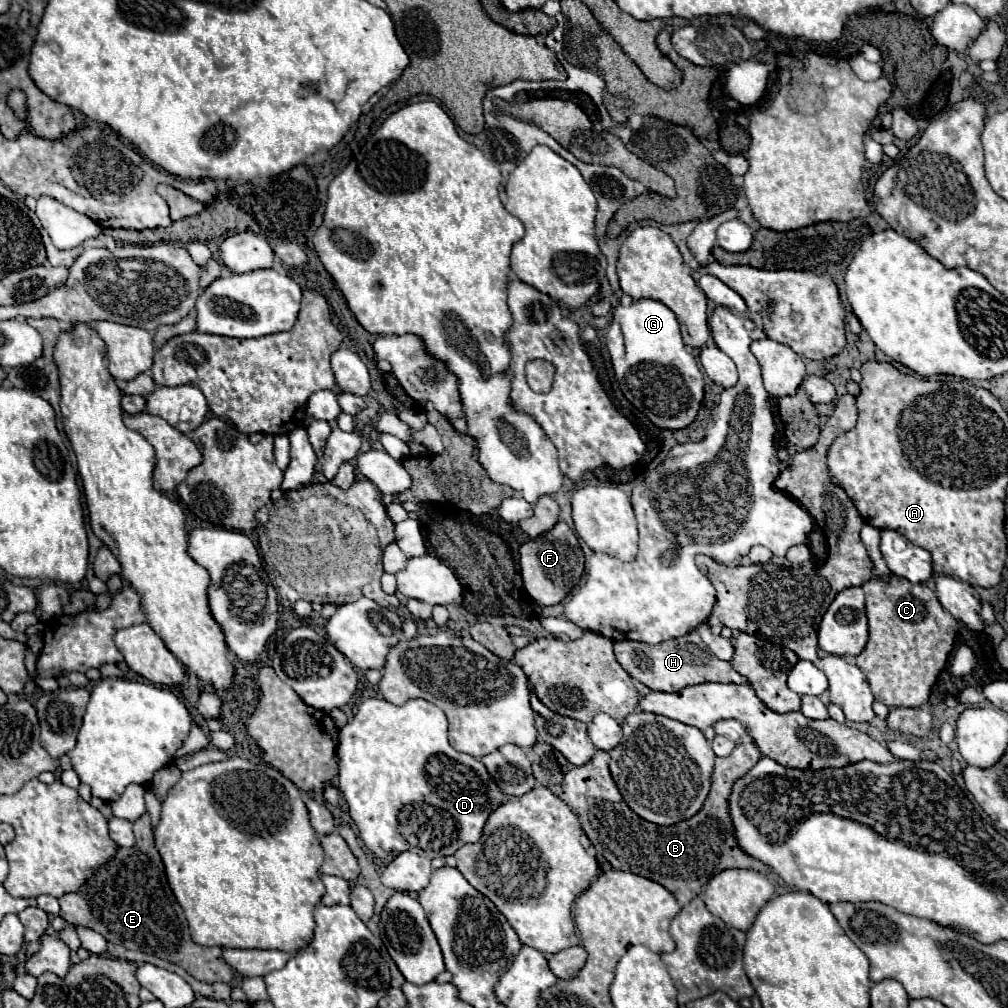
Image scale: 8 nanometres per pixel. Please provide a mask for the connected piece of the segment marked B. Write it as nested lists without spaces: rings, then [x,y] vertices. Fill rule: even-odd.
[[[744,742],[738,744],[730,756],[716,758],[712,786],[704,808],[680,824],[664,826],[664,830],[656,828],[654,824],[646,824],[626,806],[608,772],[608,752],[604,750],[596,750],[590,762],[584,766],[574,766],[568,770],[568,774],[564,774],[564,792],[560,798],[580,818],[580,824],[590,842],[614,868],[634,872],[662,884],[684,906],[702,892],[712,876],[726,868],[752,868],[758,872],[768,872],[768,866],[756,858],[750,858],[738,848],[728,814],[728,794],[732,782],[744,776],[760,760],[760,756],[760,748],[754,742]],[[644,826],[652,826],[654,830],[646,830]]]

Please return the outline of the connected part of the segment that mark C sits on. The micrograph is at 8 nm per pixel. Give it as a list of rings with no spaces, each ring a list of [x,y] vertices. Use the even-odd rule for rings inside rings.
[[[892,576],[888,582],[880,582],[880,578],[872,578],[862,584],[868,602],[868,626],[870,638],[862,654],[856,656],[856,666],[866,674],[872,694],[878,702],[884,702],[888,708],[898,706],[924,706],[930,696],[930,688],[936,682],[936,676],[944,668],[948,654],[952,652],[958,622],[948,614],[936,594],[926,584],[912,584],[906,578]]]

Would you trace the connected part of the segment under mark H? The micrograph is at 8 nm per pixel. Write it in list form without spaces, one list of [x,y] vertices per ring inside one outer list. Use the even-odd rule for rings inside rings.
[[[696,630],[688,632],[686,636],[662,642],[658,646],[646,644],[646,642],[634,642],[634,640],[616,640],[614,652],[618,664],[636,680],[646,684],[650,690],[660,692],[676,692],[690,684],[702,684],[702,682],[734,682],[734,684],[748,684],[748,678],[738,674],[730,662],[718,660],[708,646],[702,642]]]

